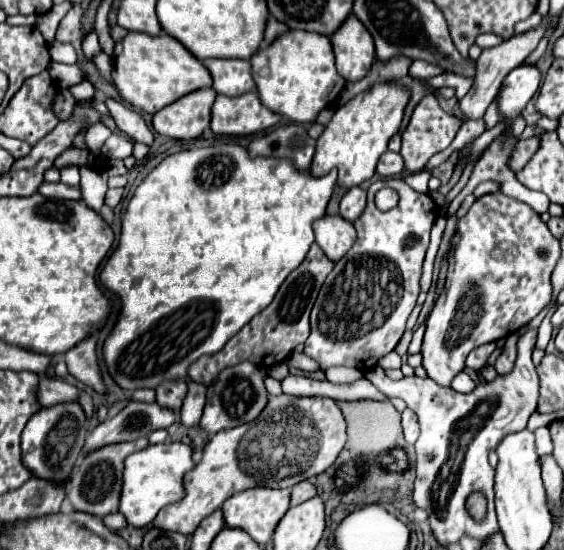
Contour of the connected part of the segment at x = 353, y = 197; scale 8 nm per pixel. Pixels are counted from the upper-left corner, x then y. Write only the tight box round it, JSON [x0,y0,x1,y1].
[339,186,367,222]

